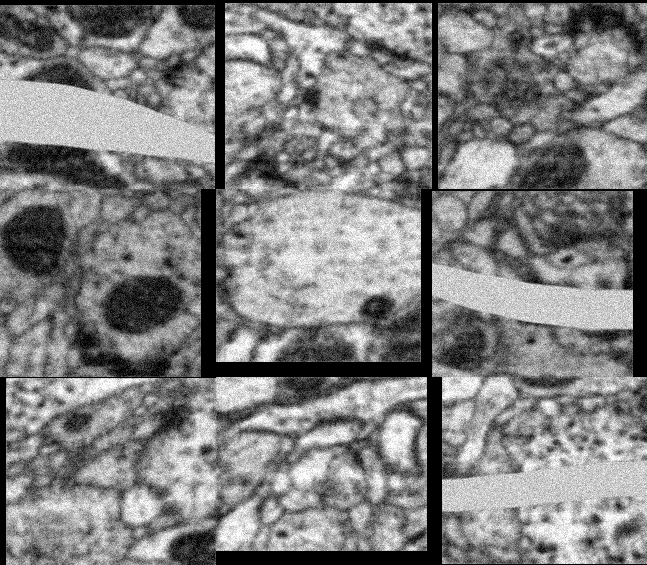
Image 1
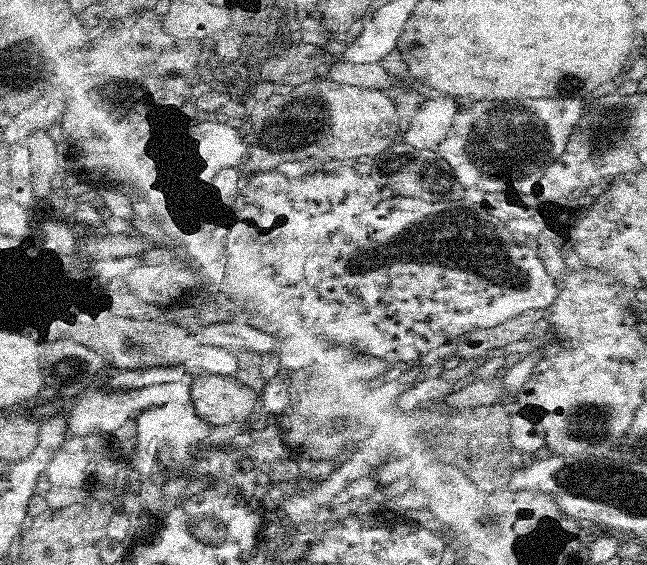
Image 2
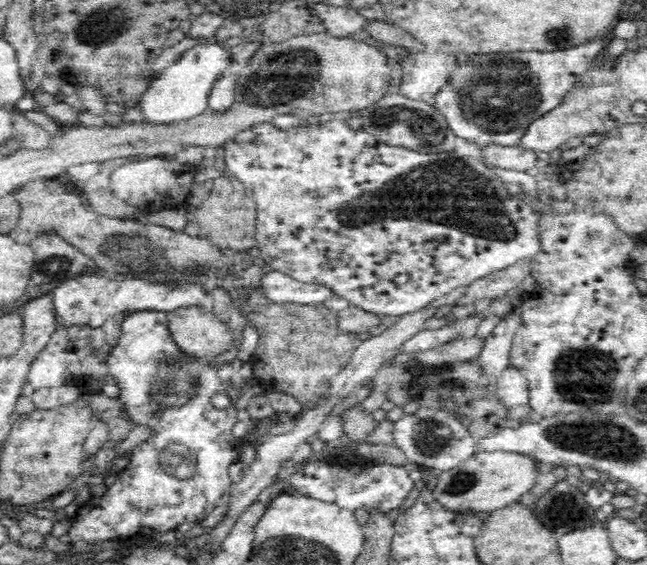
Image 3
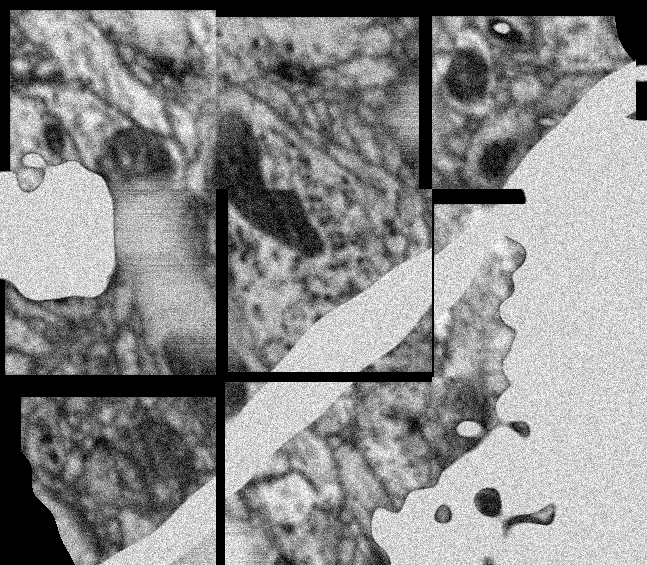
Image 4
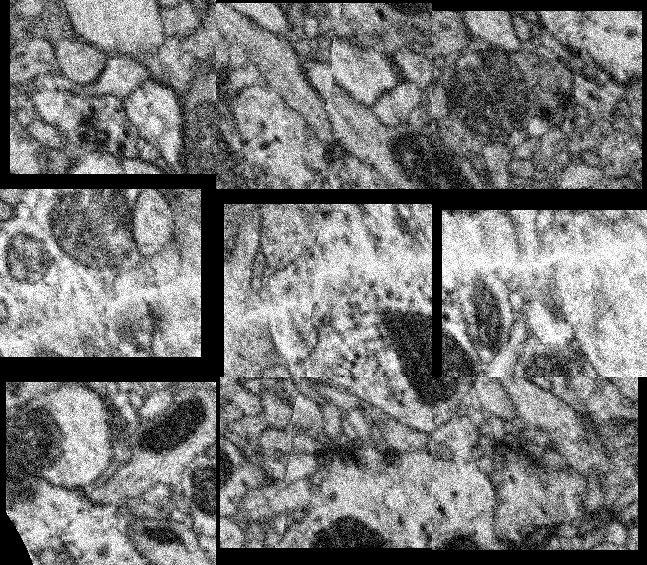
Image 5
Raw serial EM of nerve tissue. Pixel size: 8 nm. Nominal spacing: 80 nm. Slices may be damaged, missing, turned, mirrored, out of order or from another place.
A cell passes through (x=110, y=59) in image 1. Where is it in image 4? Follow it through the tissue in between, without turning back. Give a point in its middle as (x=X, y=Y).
(x=184, y=124)

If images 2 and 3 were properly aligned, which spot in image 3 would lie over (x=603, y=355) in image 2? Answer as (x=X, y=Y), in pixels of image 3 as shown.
(x=593, y=309)

